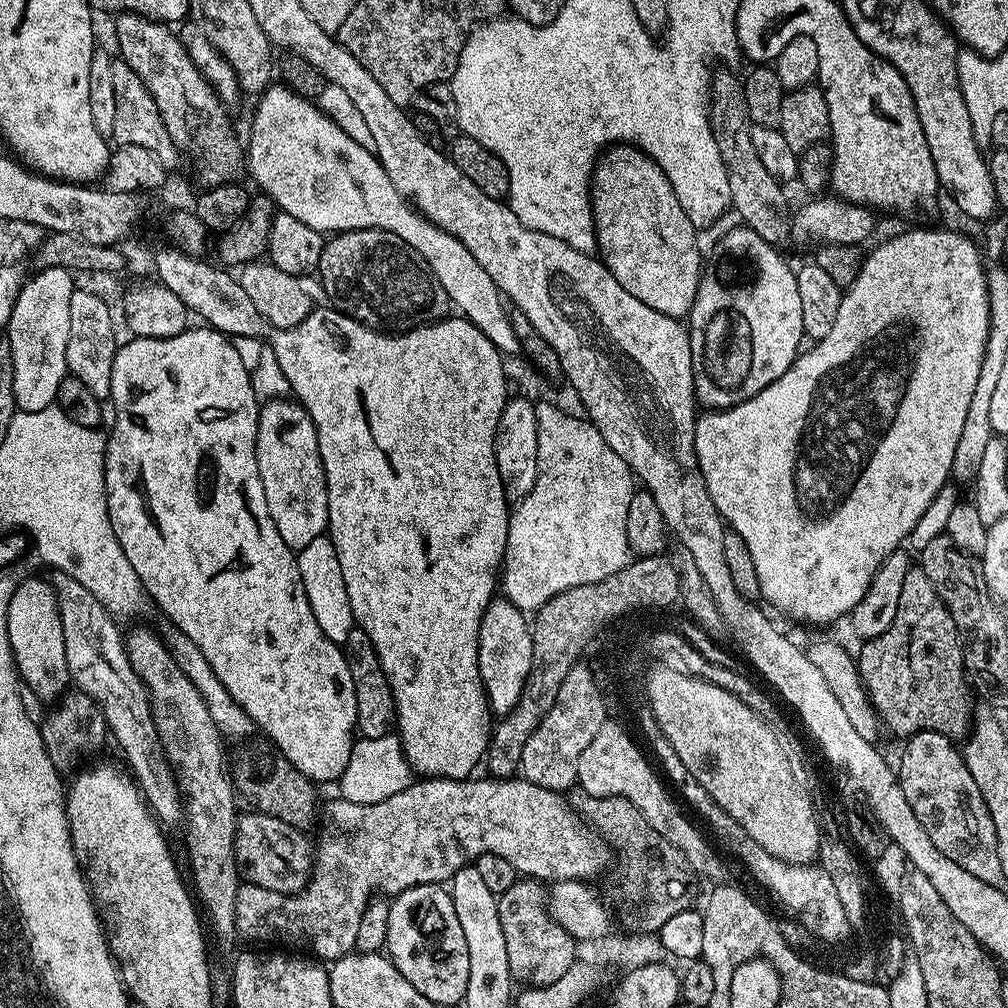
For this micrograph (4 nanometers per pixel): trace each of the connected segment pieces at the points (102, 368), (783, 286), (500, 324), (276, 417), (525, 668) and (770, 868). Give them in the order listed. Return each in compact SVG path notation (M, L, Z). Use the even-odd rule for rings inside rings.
M77 287L70 294L70 339L66 341L66 362L71 375L83 382L97 398L104 402L111 397L110 370L114 370L114 354L118 347L112 312L96 292Z
M747 226L739 227L740 228L730 229L729 232L717 242L716 252L720 256L729 256L732 260L745 260L745 262L756 271L756 277L753 278L752 284L744 284L741 288L731 288L731 286L724 281L724 268L722 265L716 264L713 268L705 267L700 278L698 294L694 298L694 306L686 317L686 327L688 329L688 337L690 338L690 350L692 351L692 369L694 370L694 382L696 383L696 399L708 410L732 408L744 400L754 398L754 394L766 390L766 386L770 386L770 382L782 378L782 374L786 374L786 370L790 370L790 366L796 361L798 340L804 335L804 327L802 326L802 302L798 295L798 278L796 277L793 265L788 265L787 262L780 257L783 256L781 249L772 247L772 245L766 243L763 238L759 237L754 230Z
M273 82L259 93L256 104L256 113L252 116L252 129L248 132L248 140L246 136L246 172L252 175L252 180L257 184L259 191L272 200L277 209L286 214L290 214L290 218L298 218L298 222L306 222L306 226L310 226L310 230L318 230L322 234L335 234L338 232L349 232L350 230L358 230L359 228L381 228L390 234L398 234L398 238L402 238L402 242L406 242L417 252L421 258L428 263L429 270L438 278L438 282L442 282L442 290L446 290L451 307L455 309L459 315L465 320L469 320L474 326L478 326L478 330L482 330L482 334L486 334L486 338L490 338L490 342L494 342L494 346L501 354L514 354L520 352L520 340L514 334L512 329L512 318L509 309L504 309L506 305L505 297L502 295L496 283L490 278L490 274L486 274L486 270L482 270L482 266L478 266L478 258L474 258L474 254L470 254L470 250L466 250L466 246L462 246L462 242L458 242L458 238L454 238L450 234L446 234L446 230L442 230L438 226L434 226L424 215L417 212L394 186L394 182L390 182L390 178L386 174L386 170L380 165L380 159L376 157L375 151L367 143L359 144L342 130L336 122L332 120L316 102L302 98L298 94L294 94L288 89L283 82Z
M292 398L265 403L258 418L256 453L266 506L278 534L282 534L282 542L293 550L310 546L314 538L325 535L328 527L328 487L318 450L318 434L308 411Z
M494 598L484 611L479 626L479 674L489 709L498 716L511 712L531 672L533 636L525 613L503 598Z
M739 824L736 828L735 842L738 842L734 849L735 855L740 855L739 863L746 869L747 875L752 880L757 880L790 915L796 916L796 920L812 936L825 940L828 944L836 944L844 940L854 932L852 924L846 918L846 909L838 898L838 890L834 890L834 882L830 882L830 874L819 863L791 864L782 862L782 858L774 858L774 854L766 854L746 830L742 830ZM750 862L766 864L766 868L749 868Z

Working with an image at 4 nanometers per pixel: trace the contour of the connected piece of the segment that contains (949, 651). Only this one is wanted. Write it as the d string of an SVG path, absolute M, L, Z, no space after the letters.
M914 566L906 574L906 583L898 601L898 614L894 622L890 622L890 630L878 638L863 641L859 646L860 681L887 731L889 728L901 738L917 736L919 732L941 732L943 736L953 738L965 735L974 712L974 696L964 671L964 649L950 610L946 610L942 598L938 598L938 590L934 590L934 582L926 578L923 568Z

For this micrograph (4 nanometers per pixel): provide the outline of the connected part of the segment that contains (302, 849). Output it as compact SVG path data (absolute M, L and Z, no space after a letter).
M248 810L236 825L236 867L249 884L293 896L308 884L314 863L314 848L303 831L264 812Z

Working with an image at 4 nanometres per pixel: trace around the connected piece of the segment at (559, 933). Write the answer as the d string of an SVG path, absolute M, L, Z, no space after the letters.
M518 878L510 890L499 893L496 905L498 919L502 922L502 935L506 938L506 954L510 958L513 981L520 980L532 988L544 988L558 982L572 964L577 963L577 941L548 911L549 893L539 880Z

